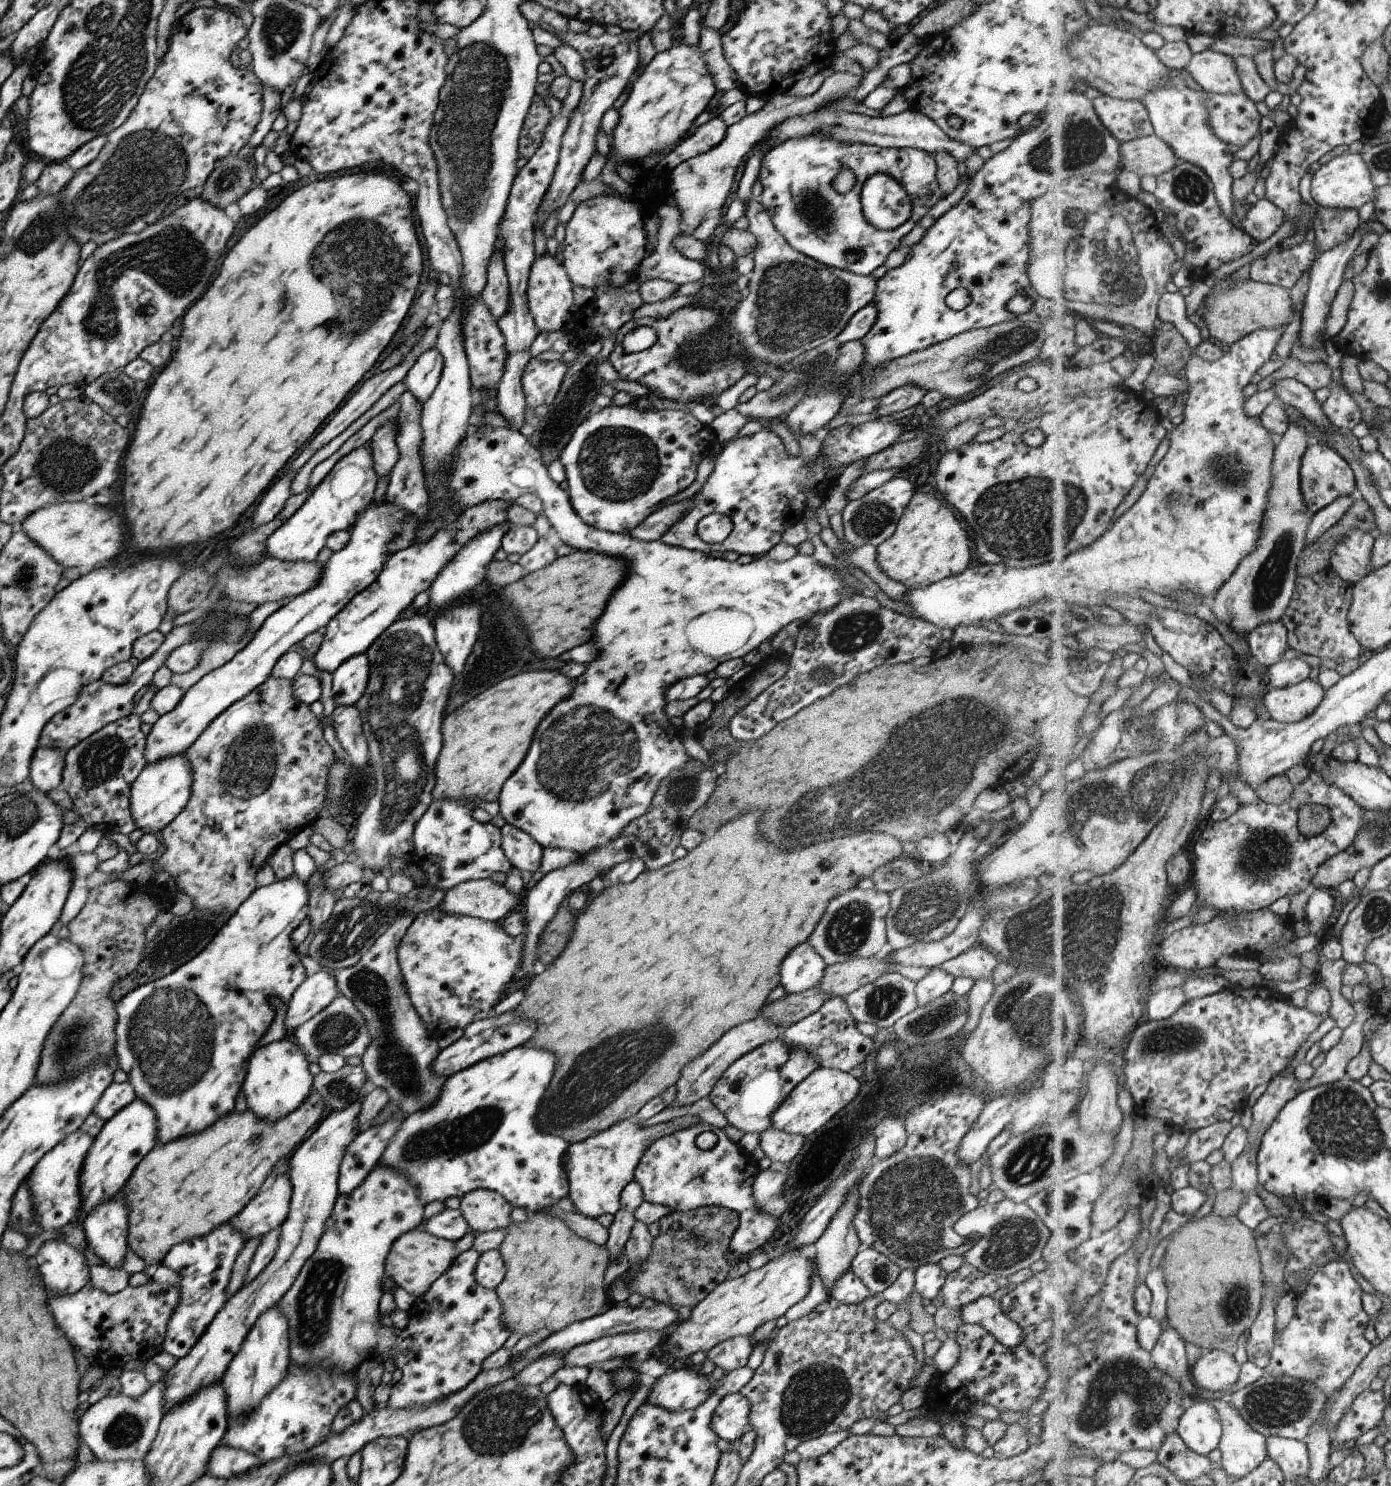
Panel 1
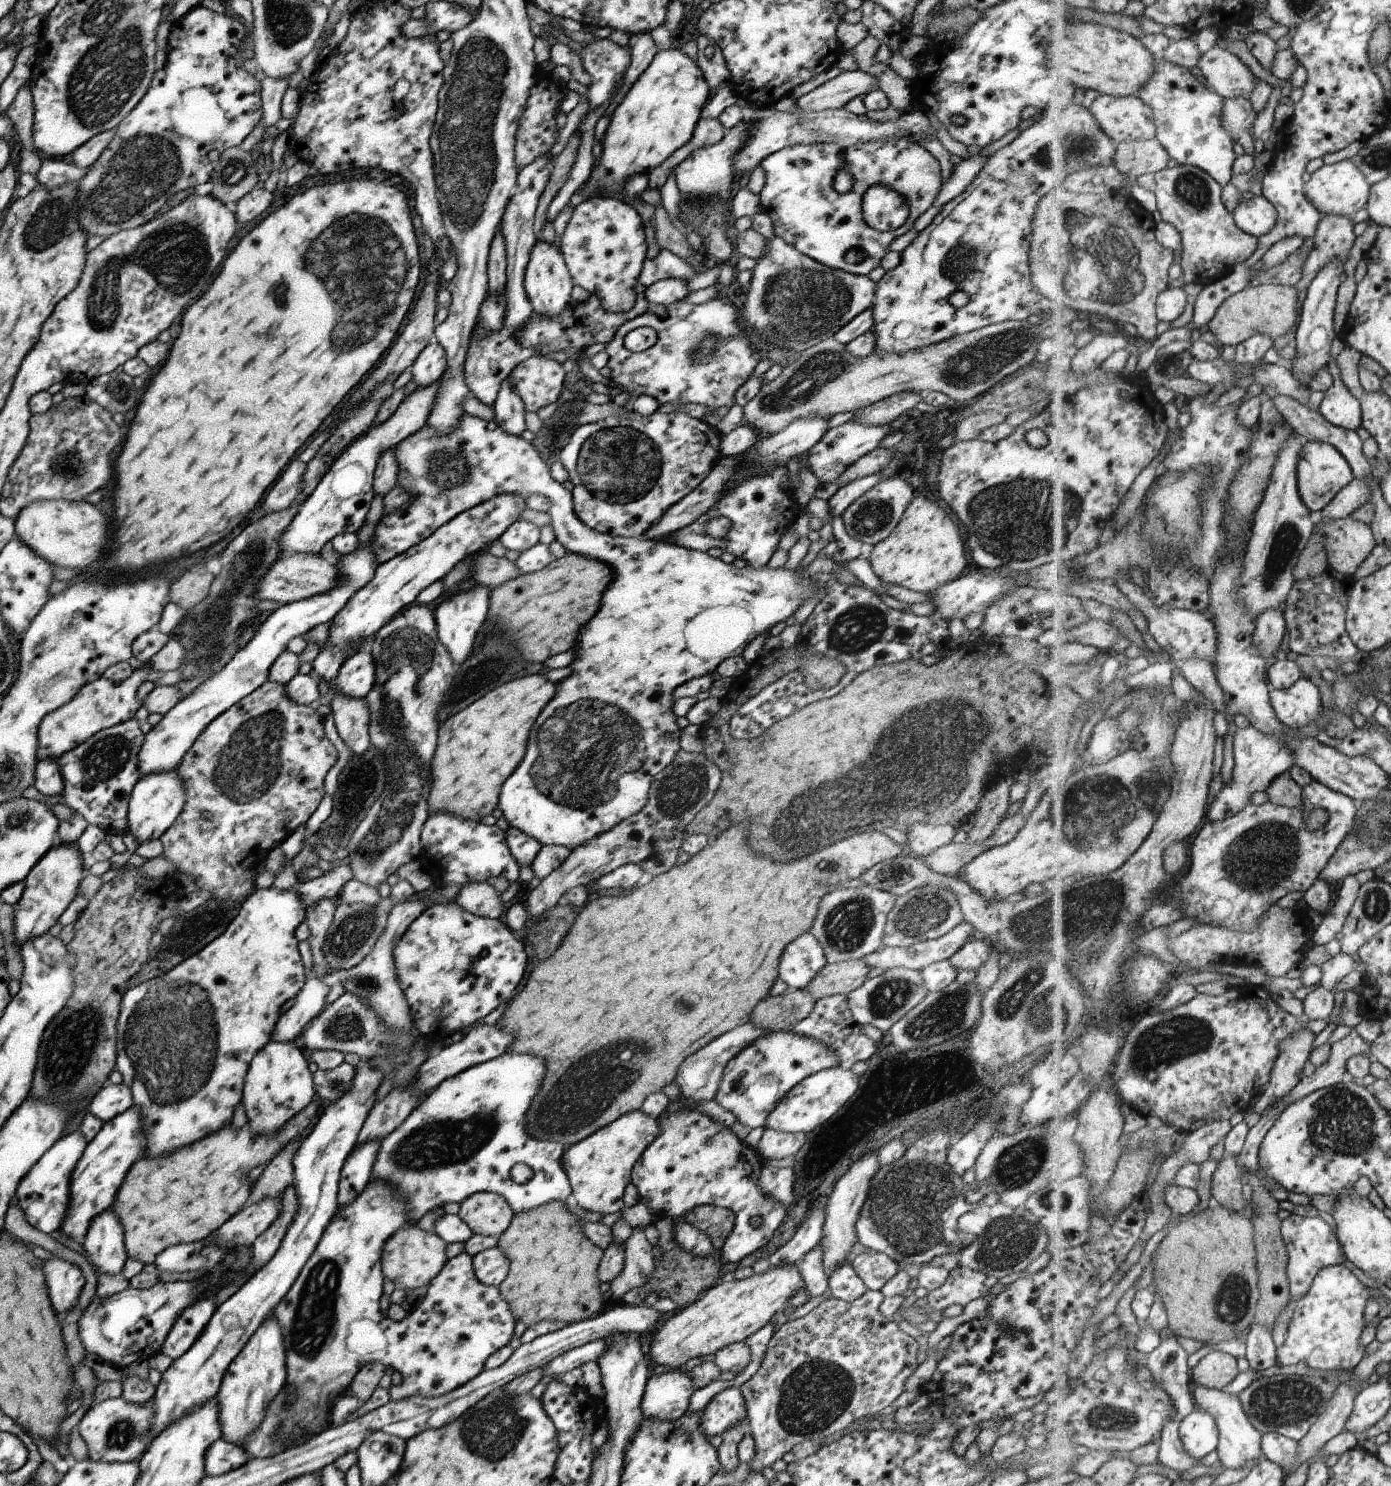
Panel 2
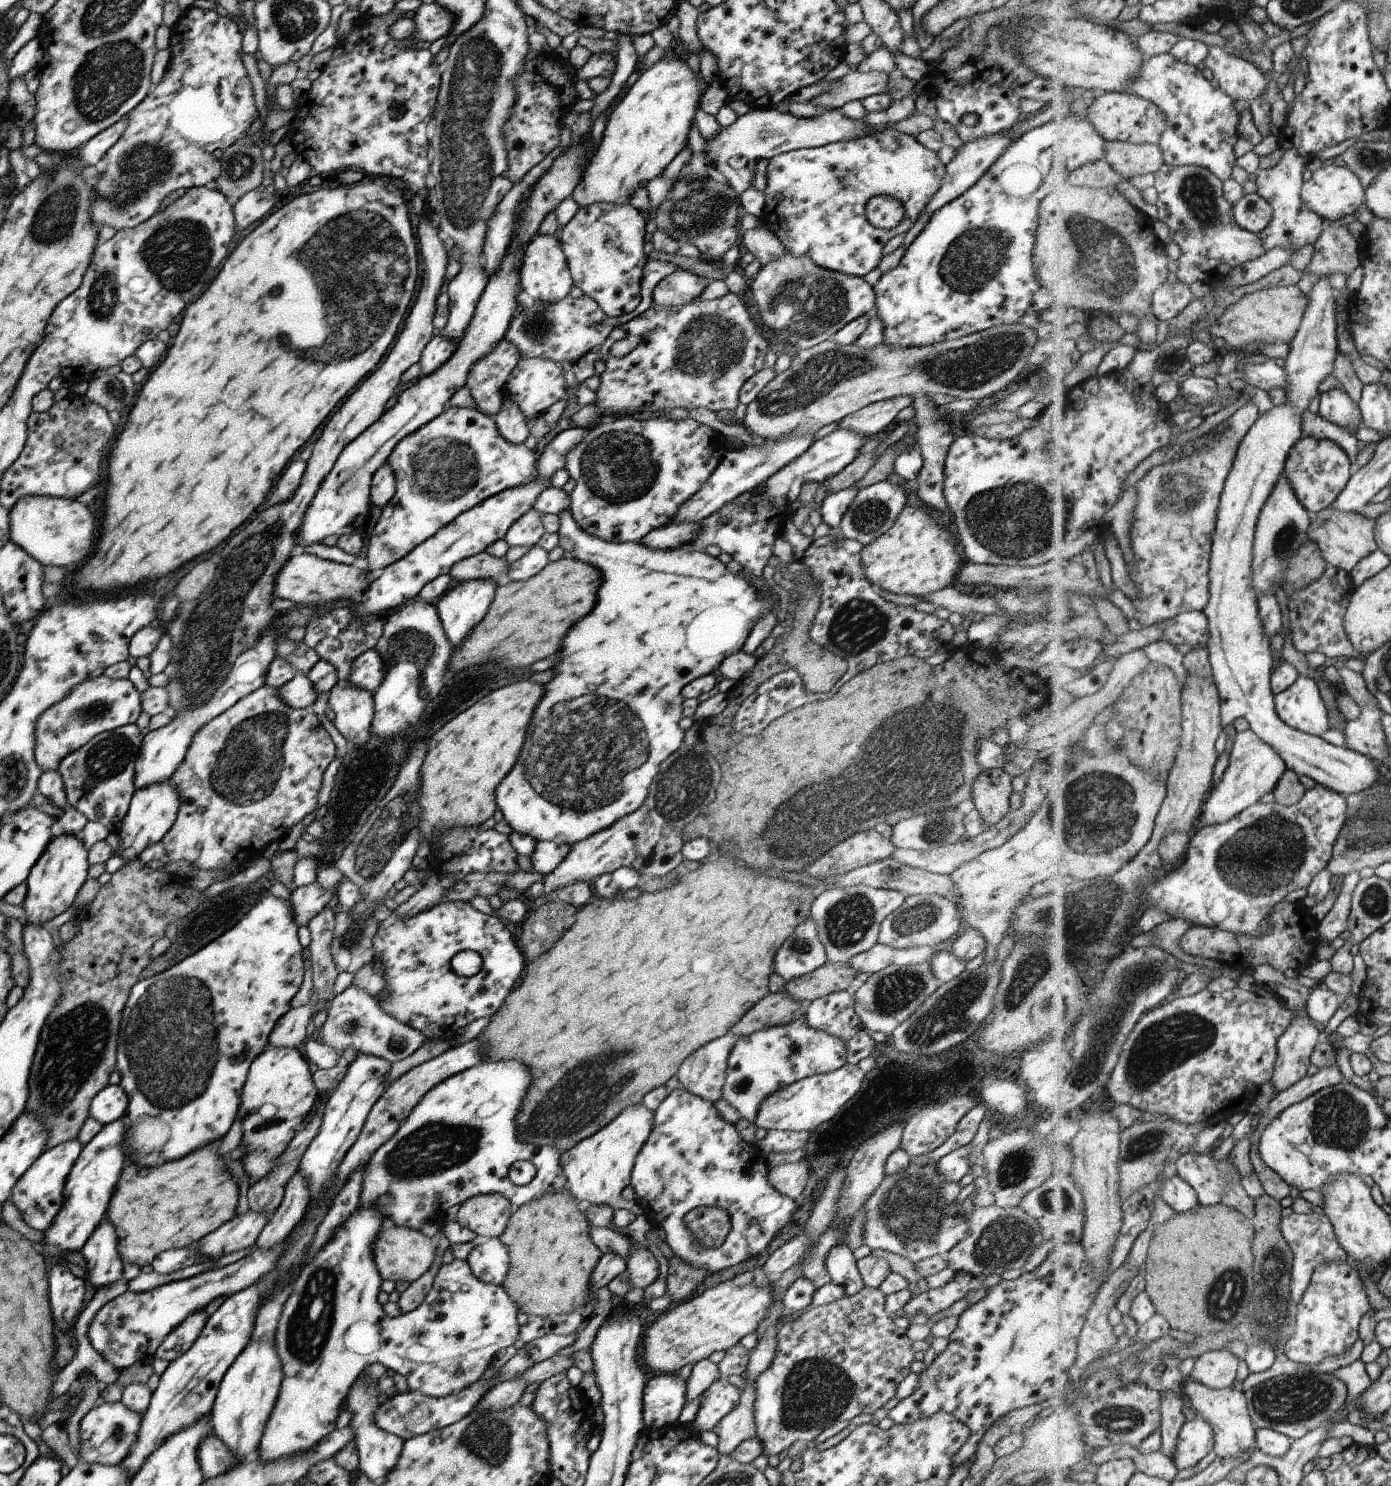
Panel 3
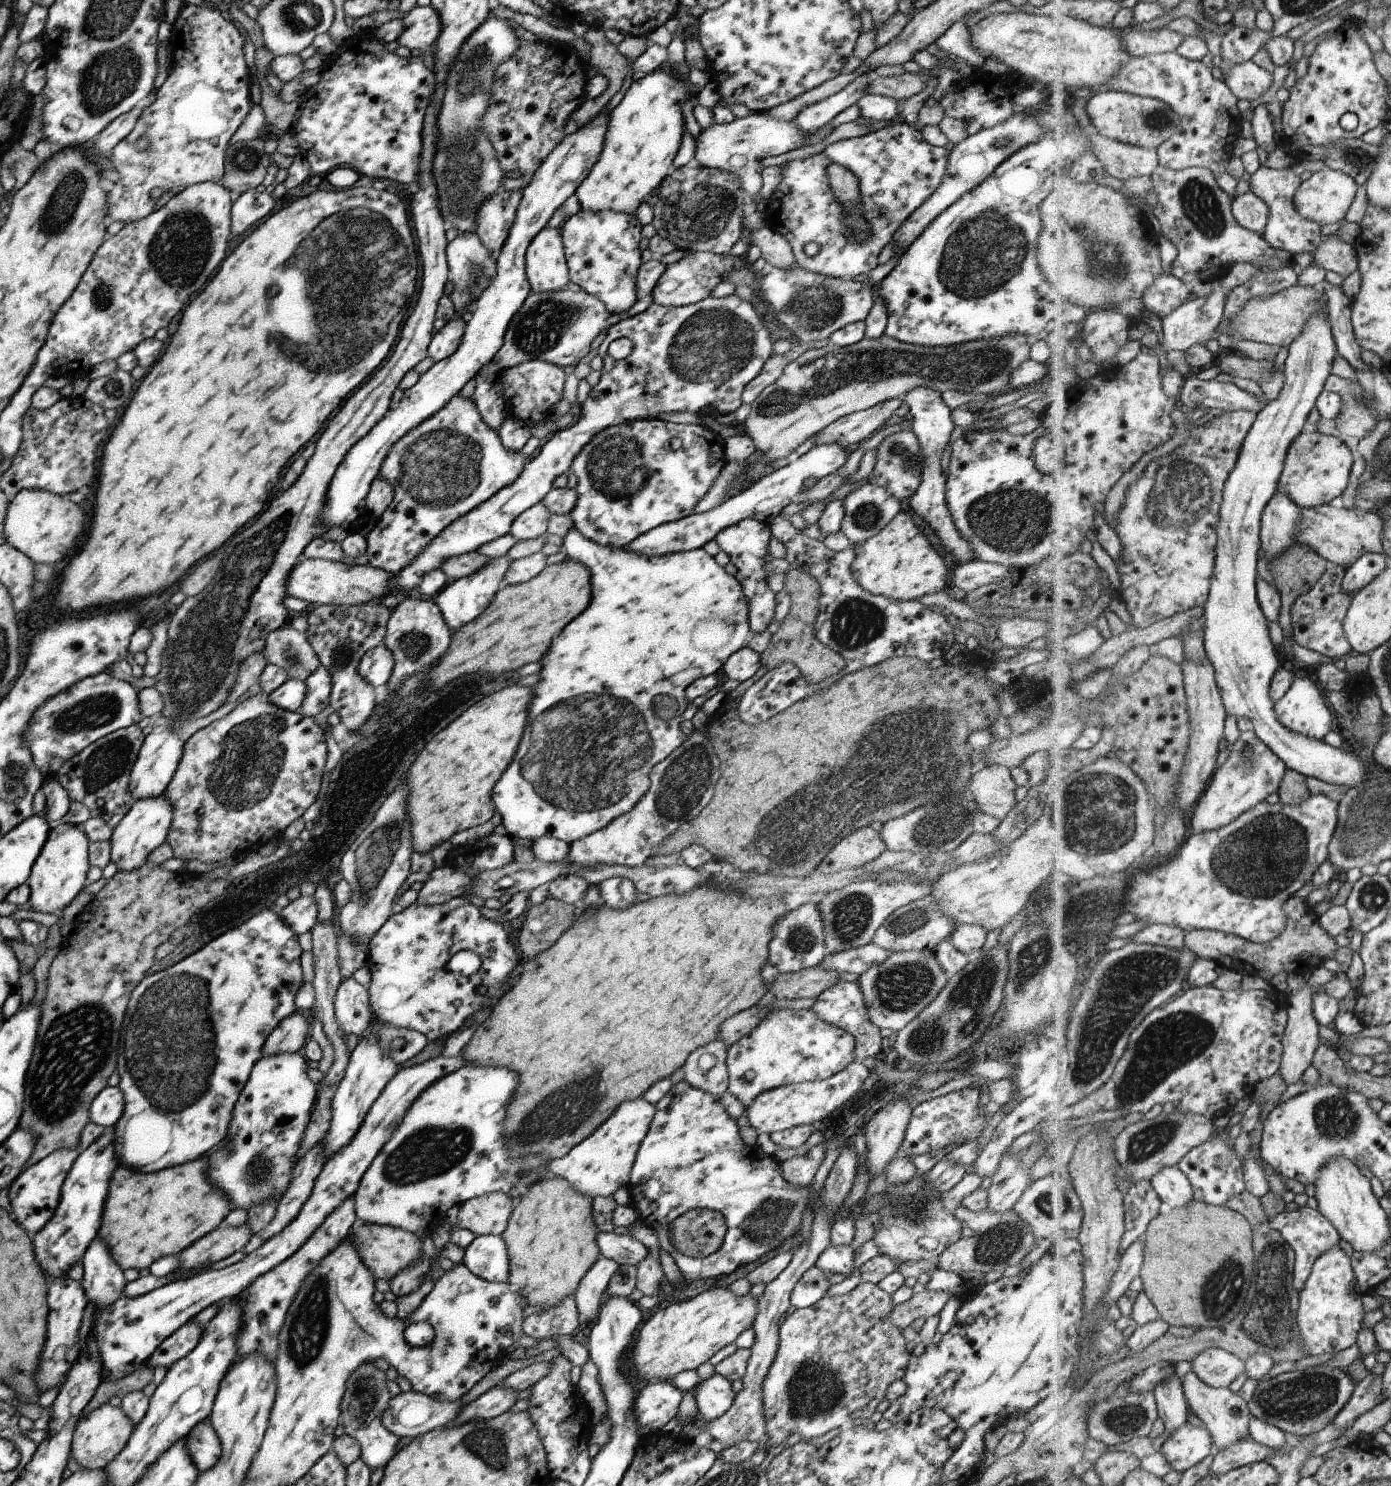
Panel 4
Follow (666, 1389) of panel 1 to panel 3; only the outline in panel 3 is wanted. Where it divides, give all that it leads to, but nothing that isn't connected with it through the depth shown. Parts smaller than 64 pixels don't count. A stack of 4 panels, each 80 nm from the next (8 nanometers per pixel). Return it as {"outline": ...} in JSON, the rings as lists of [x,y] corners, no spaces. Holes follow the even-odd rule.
{"outline":[[[677,1374],[654,1376],[643,1387],[642,1421],[645,1429],[671,1425],[684,1407],[686,1386]]]}

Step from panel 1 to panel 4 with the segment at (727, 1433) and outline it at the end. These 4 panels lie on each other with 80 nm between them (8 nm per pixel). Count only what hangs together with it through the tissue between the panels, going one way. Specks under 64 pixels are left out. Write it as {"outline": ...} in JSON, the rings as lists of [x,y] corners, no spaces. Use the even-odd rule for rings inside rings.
{"outline":[[[717,1373],[699,1381],[692,1390],[700,1419],[709,1422],[719,1418],[731,1405],[736,1395],[730,1382]]]}

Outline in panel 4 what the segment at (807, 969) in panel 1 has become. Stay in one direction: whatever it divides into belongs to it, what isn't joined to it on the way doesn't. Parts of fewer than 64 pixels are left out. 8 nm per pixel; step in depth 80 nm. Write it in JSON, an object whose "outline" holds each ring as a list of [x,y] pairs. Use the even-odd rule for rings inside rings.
{"outline":[[[805,902],[776,918],[768,942],[767,962],[779,973],[792,973],[807,967],[817,967],[827,954],[823,940],[822,918],[818,903]]]}

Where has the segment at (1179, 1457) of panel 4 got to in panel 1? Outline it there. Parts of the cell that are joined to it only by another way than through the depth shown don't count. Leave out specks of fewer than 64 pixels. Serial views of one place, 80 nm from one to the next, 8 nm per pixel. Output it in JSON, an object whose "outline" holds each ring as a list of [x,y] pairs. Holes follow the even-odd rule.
{"outline":[[[1202,1399],[1184,1412],[1184,1416],[1180,1418],[1177,1431],[1191,1450],[1194,1450],[1197,1454],[1209,1456],[1215,1448],[1220,1448],[1224,1426],[1222,1425],[1220,1412],[1209,1400]]]}

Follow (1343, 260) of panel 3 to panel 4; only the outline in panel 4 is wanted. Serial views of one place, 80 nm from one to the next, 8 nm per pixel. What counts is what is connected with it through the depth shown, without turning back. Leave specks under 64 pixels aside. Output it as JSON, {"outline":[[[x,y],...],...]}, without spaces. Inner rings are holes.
{"outline":[[[1337,234],[1323,236],[1313,258],[1313,263],[1322,266],[1326,271],[1336,272],[1345,279],[1360,270],[1360,260],[1355,246],[1345,242]]]}

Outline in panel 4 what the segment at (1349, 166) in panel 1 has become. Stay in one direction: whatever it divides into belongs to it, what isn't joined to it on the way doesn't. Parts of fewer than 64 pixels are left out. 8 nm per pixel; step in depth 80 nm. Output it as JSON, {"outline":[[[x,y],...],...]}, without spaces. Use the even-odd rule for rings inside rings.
{"outline":[[[1323,168],[1313,172],[1311,176],[1303,181],[1294,196],[1295,208],[1305,217],[1320,225],[1333,222],[1342,222],[1355,200],[1357,194],[1357,181],[1348,174],[1333,169]]]}

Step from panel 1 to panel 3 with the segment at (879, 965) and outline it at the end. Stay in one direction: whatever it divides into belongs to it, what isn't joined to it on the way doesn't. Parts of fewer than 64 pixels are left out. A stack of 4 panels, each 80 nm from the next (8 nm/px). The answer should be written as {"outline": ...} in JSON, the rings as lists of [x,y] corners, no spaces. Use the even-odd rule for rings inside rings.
{"outline":[[[825,962],[819,968],[803,976],[785,981],[783,993],[787,993],[796,1001],[812,1001],[826,994],[849,988],[856,973],[859,972],[843,962]]]}

